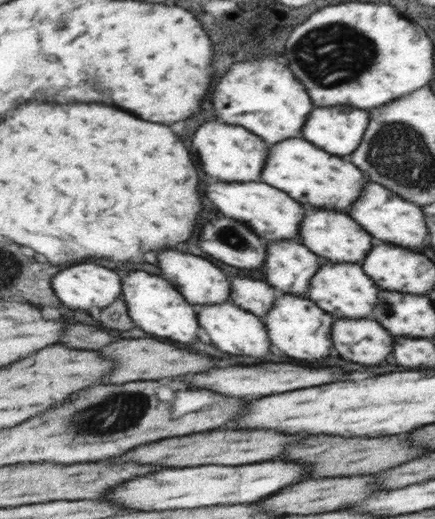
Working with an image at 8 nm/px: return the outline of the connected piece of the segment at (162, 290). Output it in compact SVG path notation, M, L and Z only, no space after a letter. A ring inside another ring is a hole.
M135 270L131 276L125 278L125 300L131 308L131 316L135 318L135 324L155 336L155 338L169 338L181 344L191 344L197 338L199 322L195 326L195 310L190 301L185 302L185 297L181 296L174 286L171 286L165 278L151 276L147 272Z

